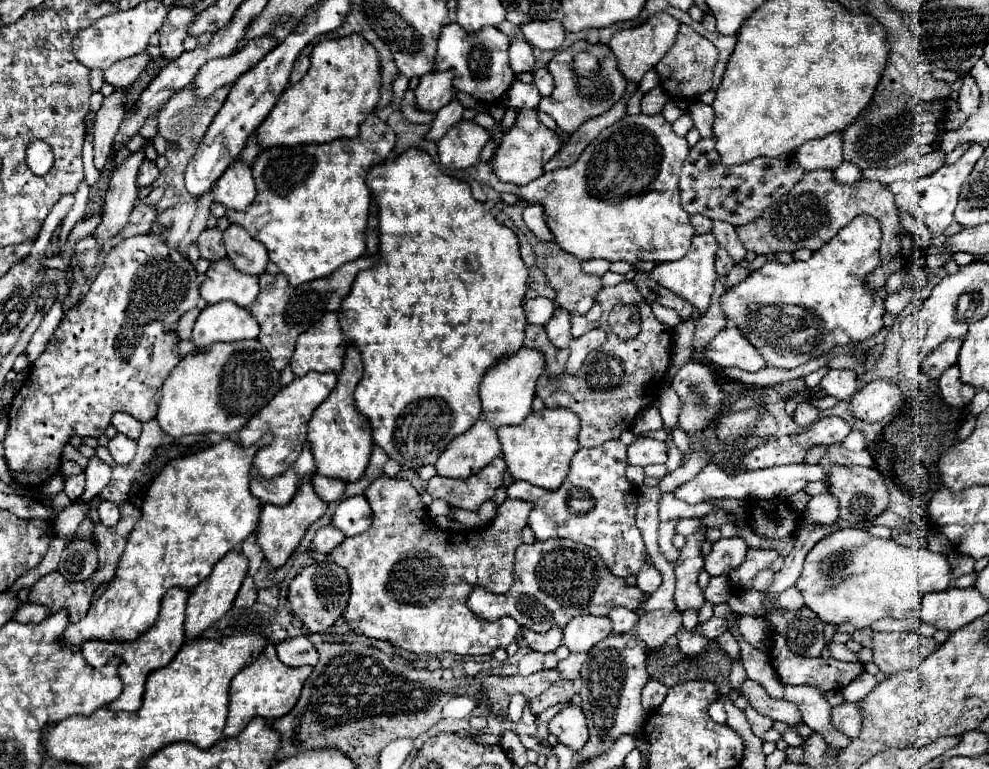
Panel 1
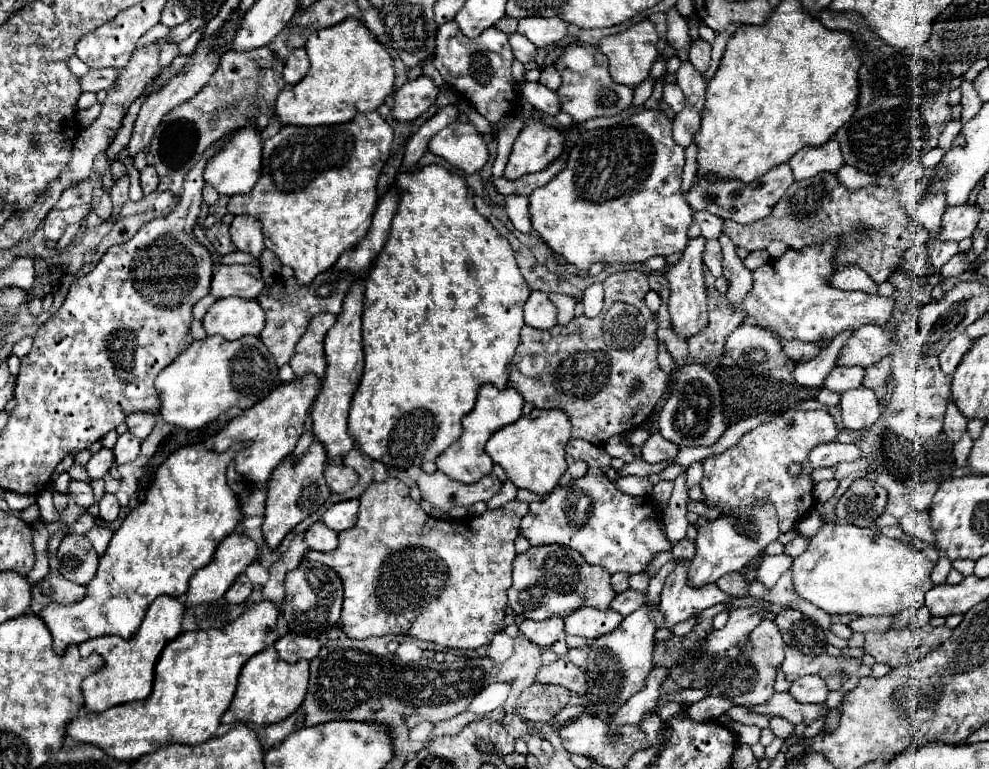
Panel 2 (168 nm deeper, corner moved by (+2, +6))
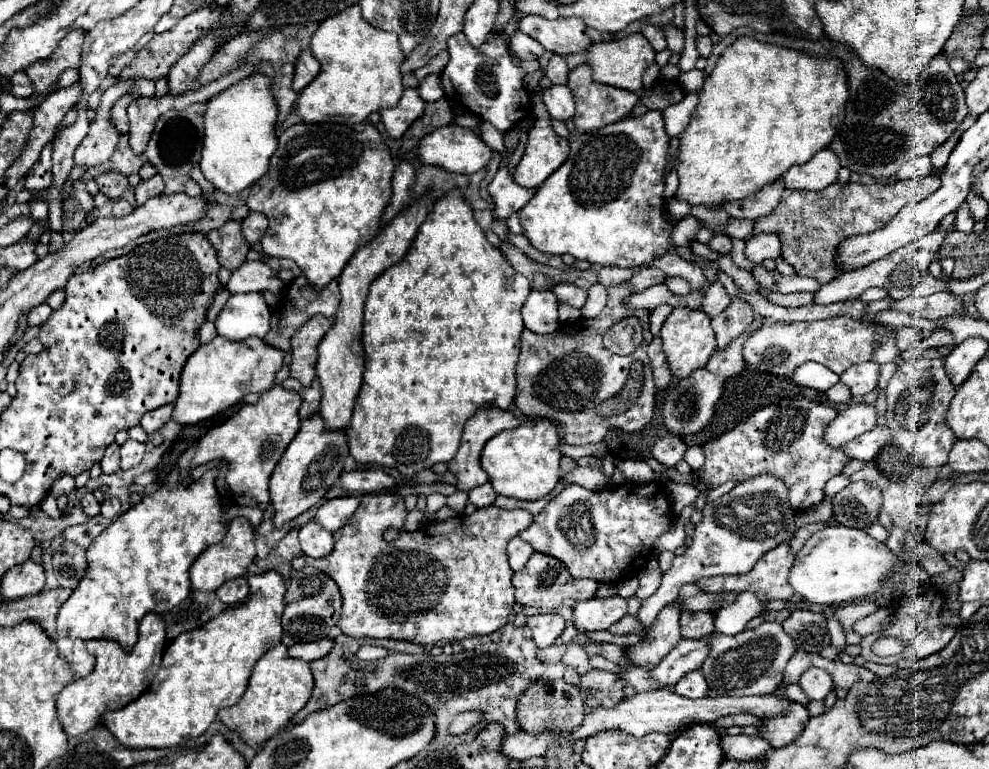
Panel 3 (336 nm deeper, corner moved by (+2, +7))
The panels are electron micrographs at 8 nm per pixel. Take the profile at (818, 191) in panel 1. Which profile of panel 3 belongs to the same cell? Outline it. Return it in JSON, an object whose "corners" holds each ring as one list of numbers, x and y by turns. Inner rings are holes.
{"corners":[[938,175,922,179,896,181,896,183,834,183,826,191,790,191,786,189,780,205,754,223,754,233,782,235,782,257,794,267,796,275,806,275,818,283,830,283,838,273,834,267,836,247,842,239,862,233,872,233,886,223,906,205,918,203,936,191]]}

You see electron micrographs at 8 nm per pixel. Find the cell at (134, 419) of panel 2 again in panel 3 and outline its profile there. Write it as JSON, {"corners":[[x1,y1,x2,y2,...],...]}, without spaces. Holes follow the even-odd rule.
{"corners":[[174,403,166,405,166,407,160,407,158,411,150,411,150,413,146,413,146,415,142,417,140,425,144,427,144,431,146,431,148,435,152,435,152,433,158,431,166,421,170,421,172,411,174,411]]}

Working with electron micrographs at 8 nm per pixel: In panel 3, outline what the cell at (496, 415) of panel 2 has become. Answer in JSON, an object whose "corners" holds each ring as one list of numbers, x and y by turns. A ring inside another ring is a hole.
{"corners":[[482,407,480,411,476,411,476,415,472,415,464,427,464,435,462,435,462,443,460,443,460,449,456,453,456,457,452,461,448,461,448,471,456,475,458,483,456,483,456,489,458,491,464,491,468,493,470,489,478,487,478,485,484,485,488,479,486,479,486,473,482,471,480,467,480,453,482,453,482,447,486,445,486,441,494,435,498,435,500,431,504,429,512,429,518,425,518,419,510,413,510,411,498,411,494,407]]}

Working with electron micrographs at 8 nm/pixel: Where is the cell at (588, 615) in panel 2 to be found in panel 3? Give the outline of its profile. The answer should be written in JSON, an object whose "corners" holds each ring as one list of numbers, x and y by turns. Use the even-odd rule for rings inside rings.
{"corners":[[620,595,614,597,592,597,574,607,576,627,580,631,602,631,620,621,626,615,626,599]]}

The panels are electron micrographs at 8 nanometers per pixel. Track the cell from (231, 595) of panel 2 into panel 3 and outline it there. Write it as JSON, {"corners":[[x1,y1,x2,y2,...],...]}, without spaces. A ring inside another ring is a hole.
{"corners":[[236,577,226,581,218,591,216,591,218,599,222,599,226,605,234,605,234,603,242,603,248,597,248,583,246,577]]}

